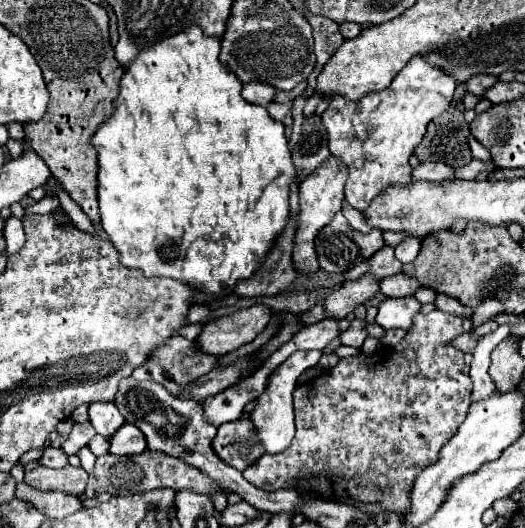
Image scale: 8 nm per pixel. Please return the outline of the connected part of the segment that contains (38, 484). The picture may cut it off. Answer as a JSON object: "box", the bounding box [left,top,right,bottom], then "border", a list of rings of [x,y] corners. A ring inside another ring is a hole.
{"box":[24,464,88,496],"border":[[[66,464],[64,468],[58,468],[58,470],[40,466],[38,470],[26,472],[24,482],[28,486],[32,486],[34,490],[42,490],[42,492],[60,490],[60,492],[66,492],[72,496],[82,496],[86,490],[88,474],[80,466],[70,466],[70,464]]]}

